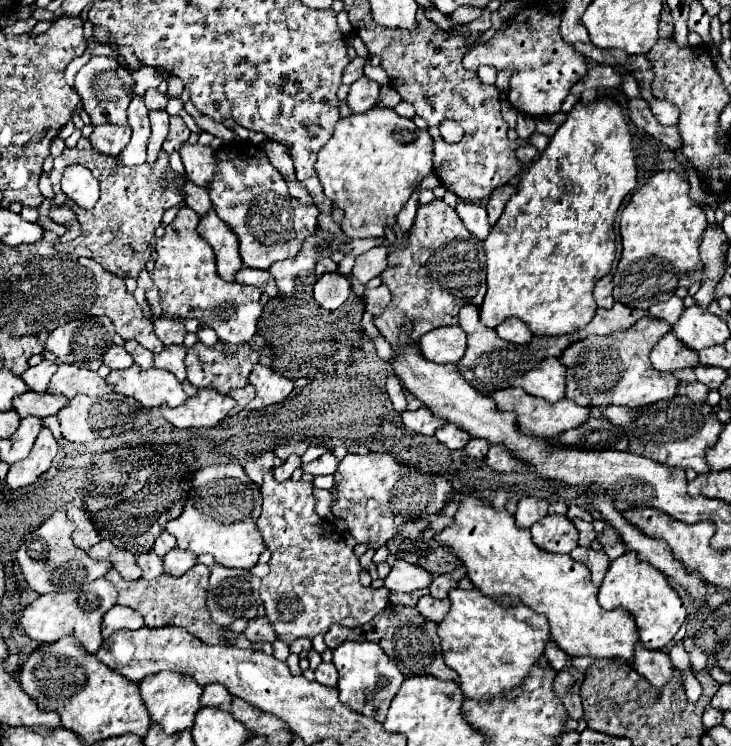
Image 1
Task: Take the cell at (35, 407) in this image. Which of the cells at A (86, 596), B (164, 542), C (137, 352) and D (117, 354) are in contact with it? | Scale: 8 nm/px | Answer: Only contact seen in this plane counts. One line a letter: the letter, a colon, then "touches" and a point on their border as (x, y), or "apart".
A: apart
B: apart
C: apart
D: apart

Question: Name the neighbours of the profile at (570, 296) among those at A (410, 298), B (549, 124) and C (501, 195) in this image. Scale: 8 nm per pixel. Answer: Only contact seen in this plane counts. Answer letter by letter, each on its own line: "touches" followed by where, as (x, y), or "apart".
A: touches (485, 274)
B: touches (559, 126)
C: touches (504, 207)

